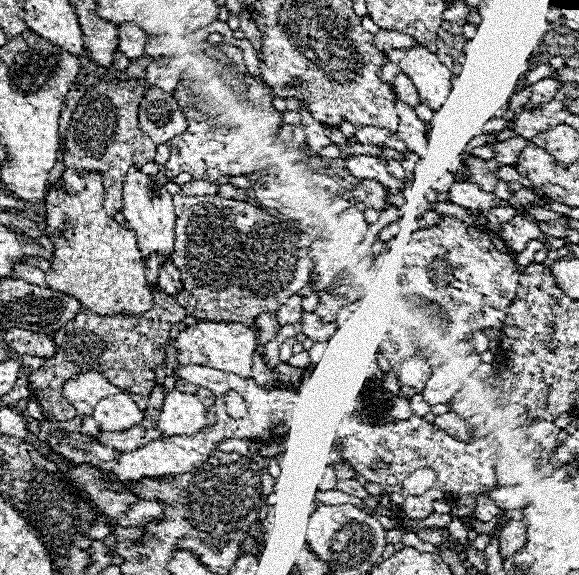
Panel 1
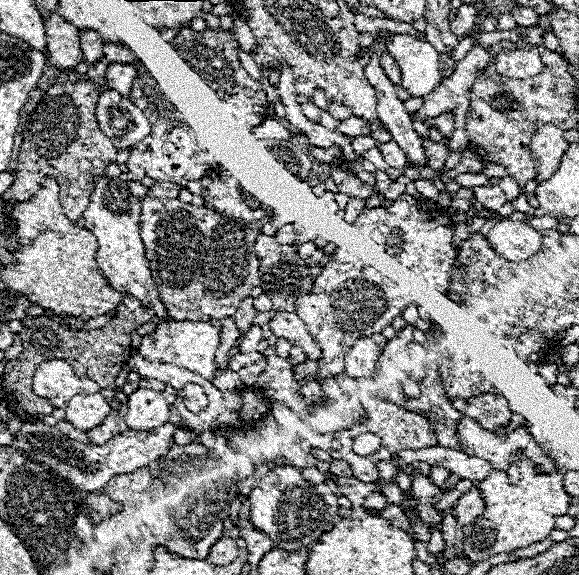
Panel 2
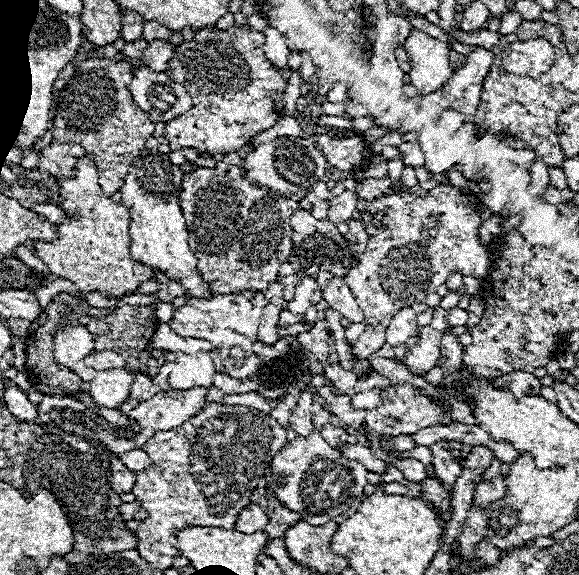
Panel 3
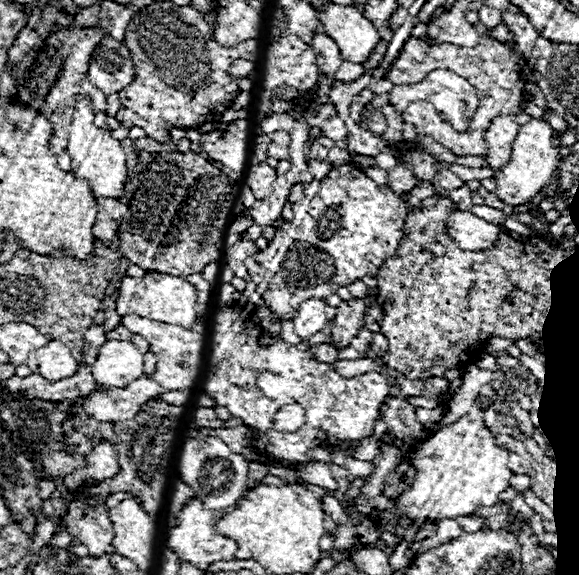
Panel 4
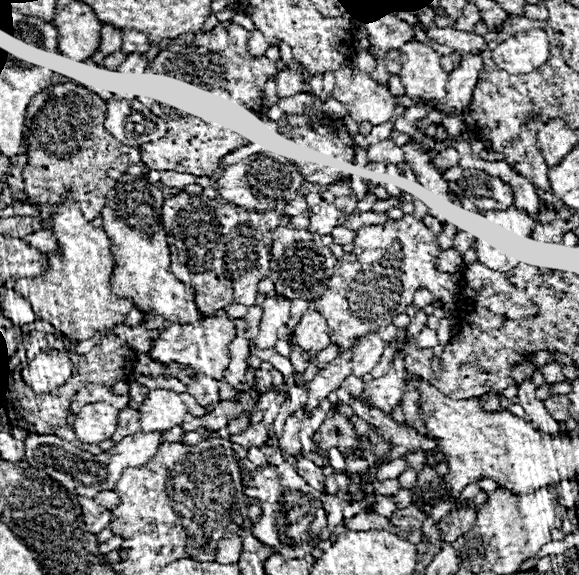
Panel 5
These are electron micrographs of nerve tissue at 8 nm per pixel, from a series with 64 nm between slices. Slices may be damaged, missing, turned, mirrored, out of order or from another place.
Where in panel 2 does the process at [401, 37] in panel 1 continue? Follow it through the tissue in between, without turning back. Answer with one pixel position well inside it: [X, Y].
[365, 24]

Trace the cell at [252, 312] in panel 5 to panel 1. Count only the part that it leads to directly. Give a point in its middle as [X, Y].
[292, 311]

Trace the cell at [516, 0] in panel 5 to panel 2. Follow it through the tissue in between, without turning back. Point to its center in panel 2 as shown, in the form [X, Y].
[526, 18]

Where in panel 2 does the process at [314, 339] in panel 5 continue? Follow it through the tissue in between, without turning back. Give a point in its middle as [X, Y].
[286, 326]

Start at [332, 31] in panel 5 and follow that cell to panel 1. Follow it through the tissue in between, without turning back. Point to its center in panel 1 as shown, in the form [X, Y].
[309, 30]

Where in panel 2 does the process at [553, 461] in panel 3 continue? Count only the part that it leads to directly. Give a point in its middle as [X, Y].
[495, 446]

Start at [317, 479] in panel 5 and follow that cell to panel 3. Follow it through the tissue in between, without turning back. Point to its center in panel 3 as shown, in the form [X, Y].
[334, 437]

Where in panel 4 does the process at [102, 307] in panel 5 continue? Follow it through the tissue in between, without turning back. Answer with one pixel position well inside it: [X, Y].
[52, 210]

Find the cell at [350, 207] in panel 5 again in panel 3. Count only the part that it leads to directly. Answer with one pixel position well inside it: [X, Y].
[369, 189]

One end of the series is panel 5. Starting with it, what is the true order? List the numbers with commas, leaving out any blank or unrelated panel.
5, 3, 2, 1, 4

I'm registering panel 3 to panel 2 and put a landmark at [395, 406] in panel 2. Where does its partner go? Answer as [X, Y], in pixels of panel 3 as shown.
[424, 384]

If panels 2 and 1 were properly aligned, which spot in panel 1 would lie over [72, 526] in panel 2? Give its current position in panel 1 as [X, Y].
[91, 525]

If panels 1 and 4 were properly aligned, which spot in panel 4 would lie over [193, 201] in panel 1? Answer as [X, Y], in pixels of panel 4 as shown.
[148, 157]

